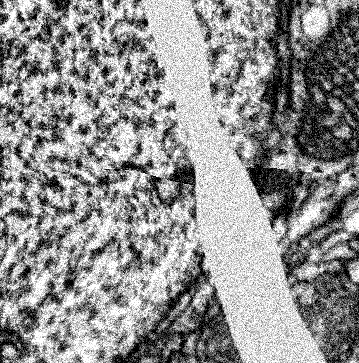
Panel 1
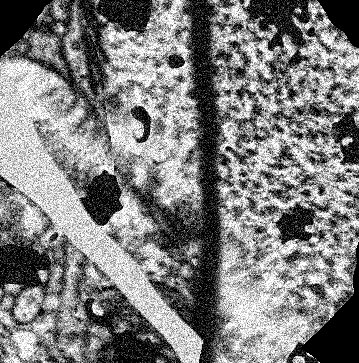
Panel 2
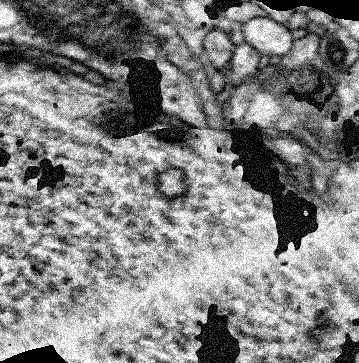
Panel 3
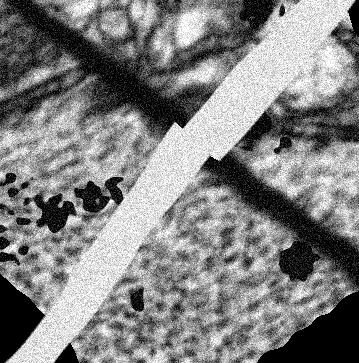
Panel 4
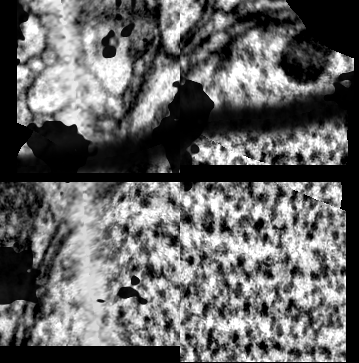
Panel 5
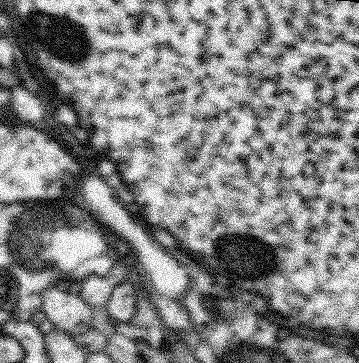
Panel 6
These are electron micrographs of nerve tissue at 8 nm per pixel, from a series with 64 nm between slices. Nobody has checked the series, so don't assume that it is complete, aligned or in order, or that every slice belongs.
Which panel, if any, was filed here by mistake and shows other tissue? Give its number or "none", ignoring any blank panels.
none

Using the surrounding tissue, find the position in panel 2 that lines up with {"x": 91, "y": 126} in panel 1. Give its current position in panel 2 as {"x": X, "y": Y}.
{"x": 223, "y": 166}

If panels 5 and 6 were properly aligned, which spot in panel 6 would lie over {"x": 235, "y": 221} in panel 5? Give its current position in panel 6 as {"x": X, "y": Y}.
{"x": 270, "y": 116}

